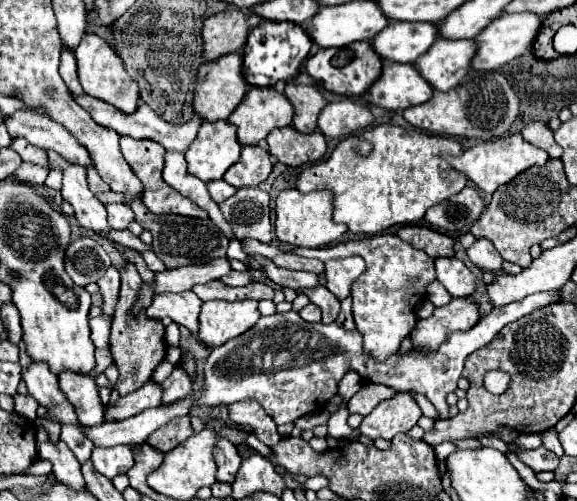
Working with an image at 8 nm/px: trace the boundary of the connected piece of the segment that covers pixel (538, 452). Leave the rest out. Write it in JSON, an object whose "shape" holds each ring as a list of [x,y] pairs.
{"shape":[[[509,444],[509,452],[515,454],[521,462],[525,462],[535,474],[543,472],[543,470],[557,470],[557,466],[559,466],[559,458],[543,446],[535,448],[535,450],[525,450],[515,444]]]}

